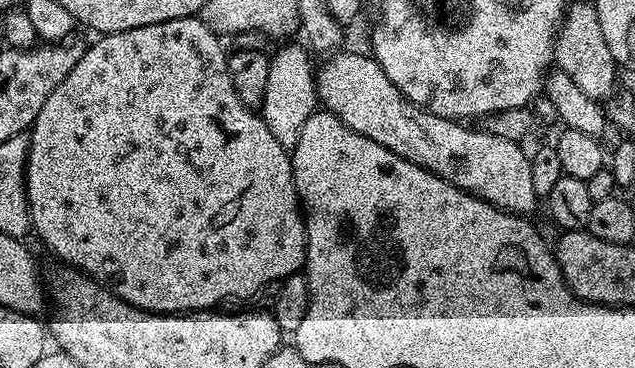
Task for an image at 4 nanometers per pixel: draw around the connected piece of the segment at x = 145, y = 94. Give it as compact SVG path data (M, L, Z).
M193 16L179 18L178 20L166 20L162 24L150 24L146 28L130 28L126 32L106 34L97 37L95 40L97 42L93 46L89 45L85 49L84 55L78 60L78 64L74 64L74 68L66 76L66 80L62 80L62 84L58 84L58 88L54 88L54 92L50 92L50 96L46 96L46 104L42 104L42 112L38 112L38 116L32 121L30 127L28 163L24 169L24 190L28 193L28 214L32 218L31 229L34 234L37 234L64 261L64 264L95 278L101 284L107 284L122 301L128 302L131 306L136 306L140 310L150 310L154 314L208 312L219 307L216 305L219 302L226 301L227 298L248 298L251 294L258 293L263 286L270 285L271 282L276 284L285 278L289 278L291 274L301 273L305 269L308 257L308 231L300 195L296 193L296 185L292 175L292 159L289 151L274 138L261 115L253 107L242 104L242 96L238 96L238 92L234 88L234 80L230 76L228 54L226 49L224 50L223 44L220 43L223 42L221 35L212 31L204 23L203 17Z

